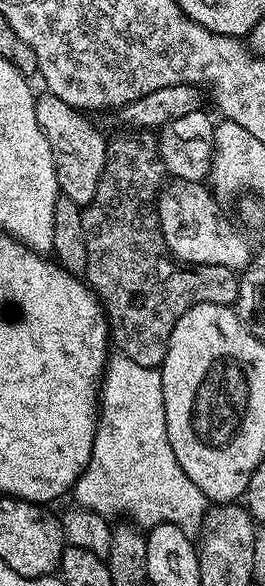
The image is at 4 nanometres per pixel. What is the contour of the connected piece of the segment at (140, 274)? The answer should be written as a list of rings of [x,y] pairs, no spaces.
[[[128,131],[125,137],[111,138],[106,167],[102,179],[98,179],[98,191],[94,191],[94,199],[82,209],[88,256],[86,281],[104,306],[111,344],[119,356],[134,359],[134,363],[151,369],[163,365],[170,335],[190,307],[202,303],[235,306],[240,290],[240,277],[233,270],[224,265],[186,265],[176,260],[166,247],[156,210],[156,198],[165,184],[166,170],[156,138],[157,134],[152,131]]]

